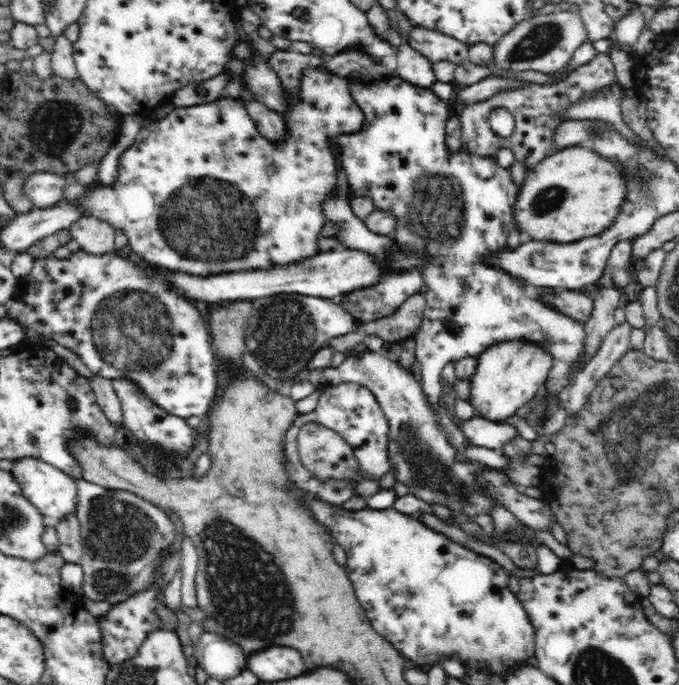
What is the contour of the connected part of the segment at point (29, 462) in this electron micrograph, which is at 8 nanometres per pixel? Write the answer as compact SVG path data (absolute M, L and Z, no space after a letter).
M18 458L12 462L12 476L20 485L22 495L43 514L48 522L60 522L64 516L77 510L76 481L69 474L40 459Z

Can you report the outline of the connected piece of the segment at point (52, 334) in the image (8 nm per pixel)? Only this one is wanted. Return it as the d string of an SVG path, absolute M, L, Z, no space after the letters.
M79 249L77 252L70 253L67 258L56 258L54 255L35 259L32 265L32 270L22 278L17 279L17 288L13 292L13 297L8 301L7 316L13 318L20 323L24 329L43 335L45 338L56 340L58 344L69 348L80 357L80 360L98 376L115 380L125 378L131 380L137 388L139 388L148 400L151 400L156 406L165 410L172 416L179 416L186 419L190 416L206 415L214 397L216 396L216 388L218 388L217 363L215 360L215 351L212 343L210 343L210 333L208 323L202 319L200 310L188 299L178 295L164 279L156 279L146 274L146 268L132 263L126 256L114 252L104 253L101 255L90 254L84 249Z

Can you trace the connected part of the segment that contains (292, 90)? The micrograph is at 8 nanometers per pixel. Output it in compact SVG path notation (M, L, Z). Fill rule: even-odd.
M276 51L270 55L268 66L278 75L278 79L282 82L286 92L296 99L300 91L300 82L302 82L302 74L308 68L318 68L324 64L326 60L322 60L321 56L314 54L300 54L297 51Z

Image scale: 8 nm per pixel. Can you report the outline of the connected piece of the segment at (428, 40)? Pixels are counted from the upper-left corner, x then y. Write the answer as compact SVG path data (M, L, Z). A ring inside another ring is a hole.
M421 26L413 27L406 42L432 64L439 61L450 61L458 65L469 60L470 46L437 30L428 30Z

